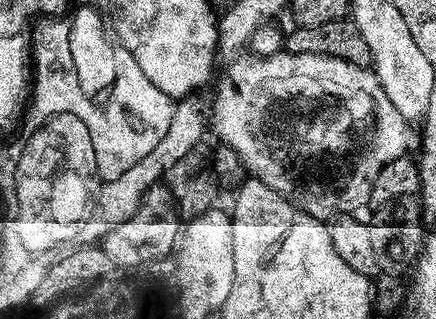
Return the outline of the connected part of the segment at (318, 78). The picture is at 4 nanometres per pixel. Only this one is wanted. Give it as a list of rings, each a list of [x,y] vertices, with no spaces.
[[[287,50],[275,52],[272,56],[254,56],[251,54],[241,55],[229,63],[228,69],[224,72],[224,77],[220,80],[220,89],[216,92],[216,97],[212,100],[212,116],[210,112],[210,128],[216,131],[216,136],[220,139],[221,145],[233,148],[242,158],[242,162],[247,166],[249,173],[255,179],[260,180],[266,186],[270,186],[279,196],[284,196],[297,208],[306,214],[310,214],[316,220],[325,222],[331,221],[337,216],[347,216],[359,213],[360,207],[365,207],[370,198],[370,190],[374,186],[374,180],[384,166],[392,160],[397,160],[399,156],[408,156],[415,153],[418,148],[418,132],[413,125],[390,102],[386,90],[382,90],[380,79],[376,77],[375,71],[371,67],[363,68],[357,64],[346,62],[342,58],[333,56],[323,56],[322,54],[294,54]]]

